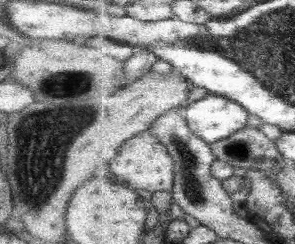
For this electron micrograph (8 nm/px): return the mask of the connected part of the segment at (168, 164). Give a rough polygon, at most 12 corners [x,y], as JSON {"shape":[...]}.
{"shape":[[151,131],[131,138],[111,164],[118,181],[172,192],[170,149]]}

